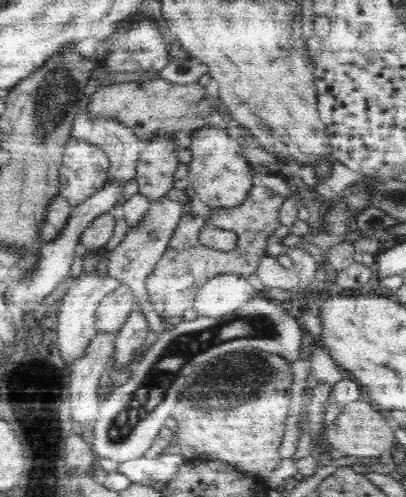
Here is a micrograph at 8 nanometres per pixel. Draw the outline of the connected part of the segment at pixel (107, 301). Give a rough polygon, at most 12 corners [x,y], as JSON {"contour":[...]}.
{"contour":[[120,285],[98,305],[97,331],[117,333],[135,306]]}

